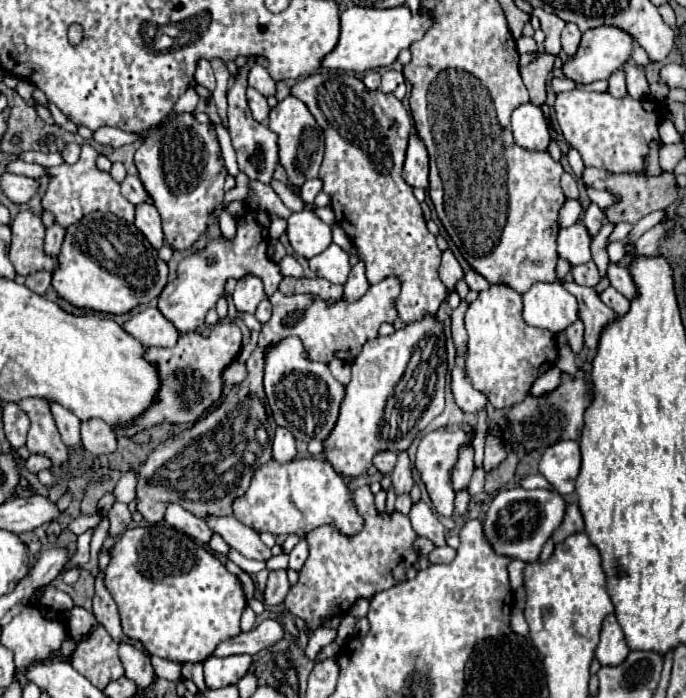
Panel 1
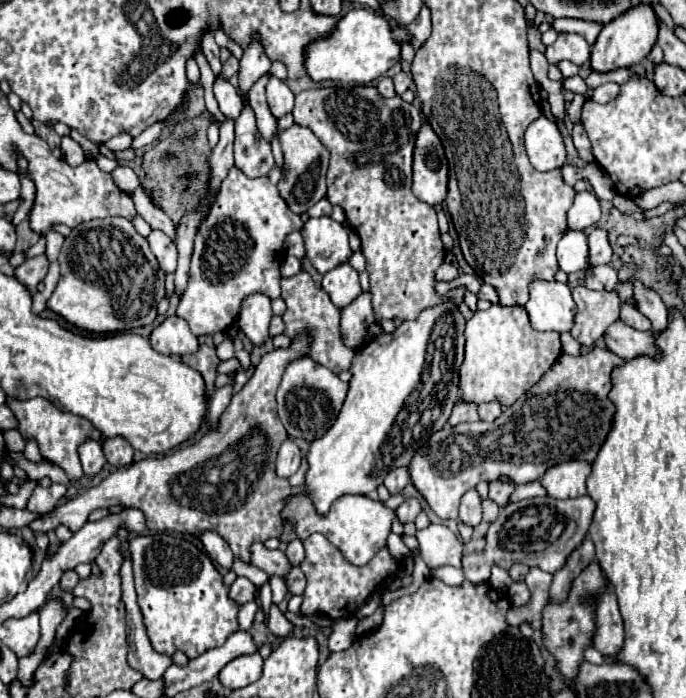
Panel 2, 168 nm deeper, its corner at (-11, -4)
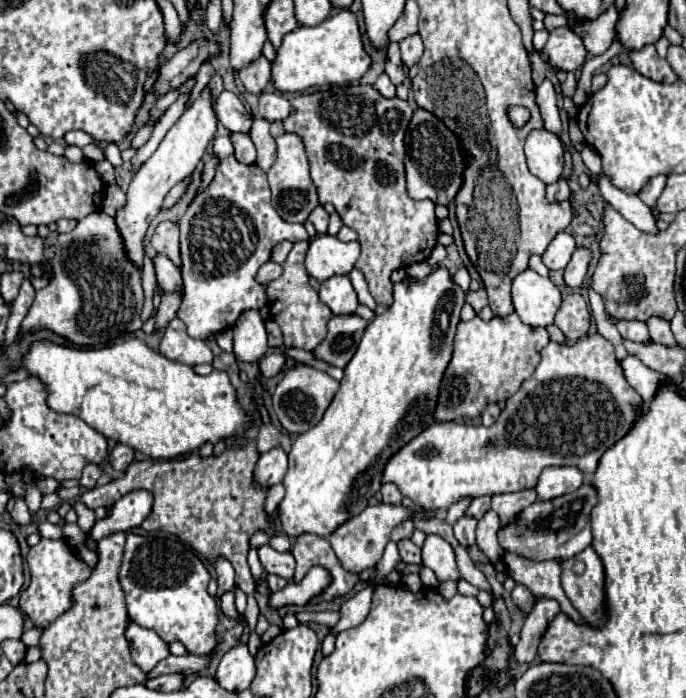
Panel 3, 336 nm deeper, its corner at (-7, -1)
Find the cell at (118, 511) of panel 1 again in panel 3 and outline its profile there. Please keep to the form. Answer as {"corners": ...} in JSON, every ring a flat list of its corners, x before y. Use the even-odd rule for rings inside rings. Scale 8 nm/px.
{"corners":[[129,621,125,637,131,647,133,663,139,665,143,673,149,673,151,667,159,663,159,659,165,659,169,655,169,645,155,631,139,627,135,621]]}

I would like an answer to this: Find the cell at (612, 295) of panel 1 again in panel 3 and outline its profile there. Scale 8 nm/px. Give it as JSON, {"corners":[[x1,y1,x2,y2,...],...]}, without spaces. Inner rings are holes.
{"corners":[[619,319,617,329,621,333,623,339,631,339,631,341,649,341,649,333,647,333,647,325,643,321,627,321,627,319]]}

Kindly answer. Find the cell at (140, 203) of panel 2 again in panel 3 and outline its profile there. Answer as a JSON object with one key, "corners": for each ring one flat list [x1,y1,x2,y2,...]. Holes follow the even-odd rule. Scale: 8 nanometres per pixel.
{"corners":[[161,221,155,227,151,243,153,243,157,253,167,255,177,267,181,265,181,257,179,257,179,227,177,227,177,223]]}

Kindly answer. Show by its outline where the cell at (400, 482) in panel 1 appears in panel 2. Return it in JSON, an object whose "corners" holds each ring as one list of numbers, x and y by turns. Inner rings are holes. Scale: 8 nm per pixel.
{"corners":[[405,498,405,502,403,502,395,512,397,512,397,518,399,518,399,522,401,522,401,524,415,522,417,514,421,512,419,500,415,500,415,498]]}

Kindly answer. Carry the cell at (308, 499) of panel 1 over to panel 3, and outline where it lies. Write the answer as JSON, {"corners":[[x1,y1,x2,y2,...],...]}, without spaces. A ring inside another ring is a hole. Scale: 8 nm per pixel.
{"corners":[[387,503,367,505,359,515,355,515,355,519,347,519,347,523,343,523,343,527,337,527,329,535,329,543,331,543,337,559,341,561,341,565,347,571,361,573,367,567,373,567,381,561,383,549,385,549,387,541,391,539,391,529,409,515,411,515,411,509,405,509,401,505,387,505]]}

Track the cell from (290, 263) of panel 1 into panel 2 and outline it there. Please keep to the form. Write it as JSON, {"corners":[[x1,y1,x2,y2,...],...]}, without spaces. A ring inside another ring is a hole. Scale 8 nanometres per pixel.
{"corners":[[287,256,285,262,281,264,281,276,285,276,285,278,297,274,299,270,301,270,301,264,299,264,299,260,295,256]]}

